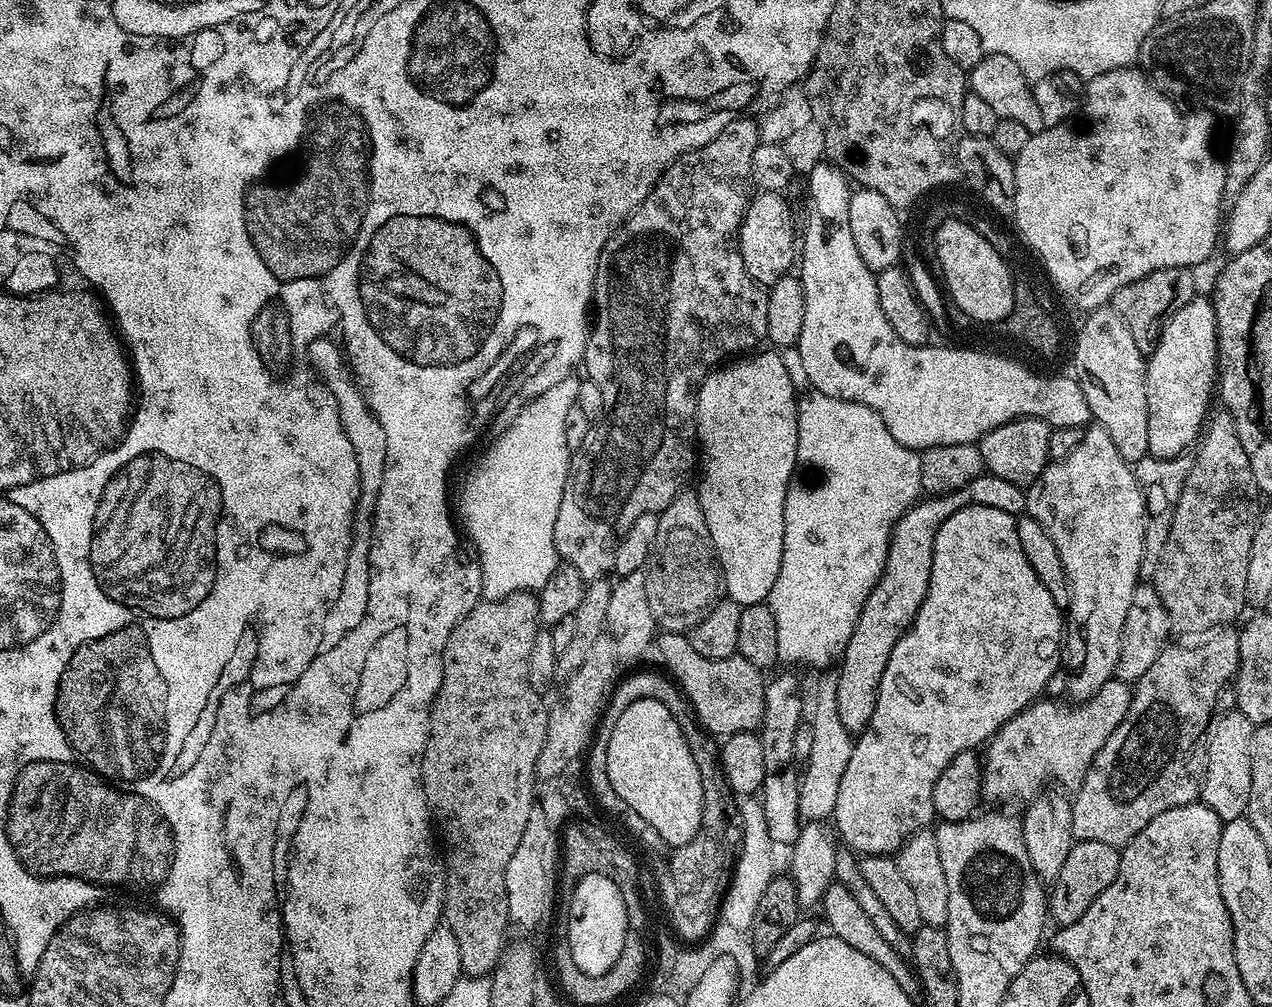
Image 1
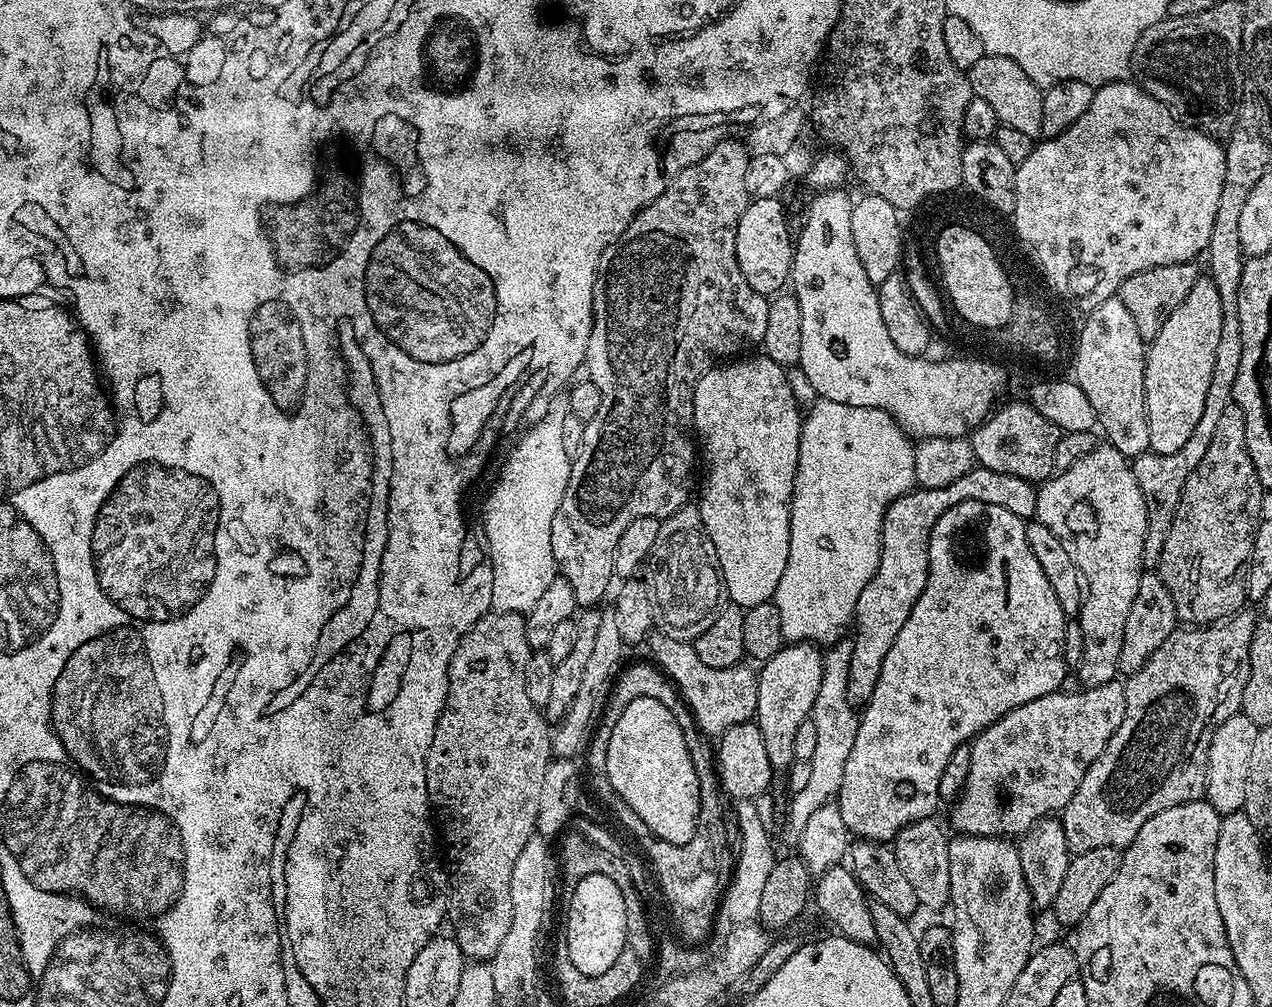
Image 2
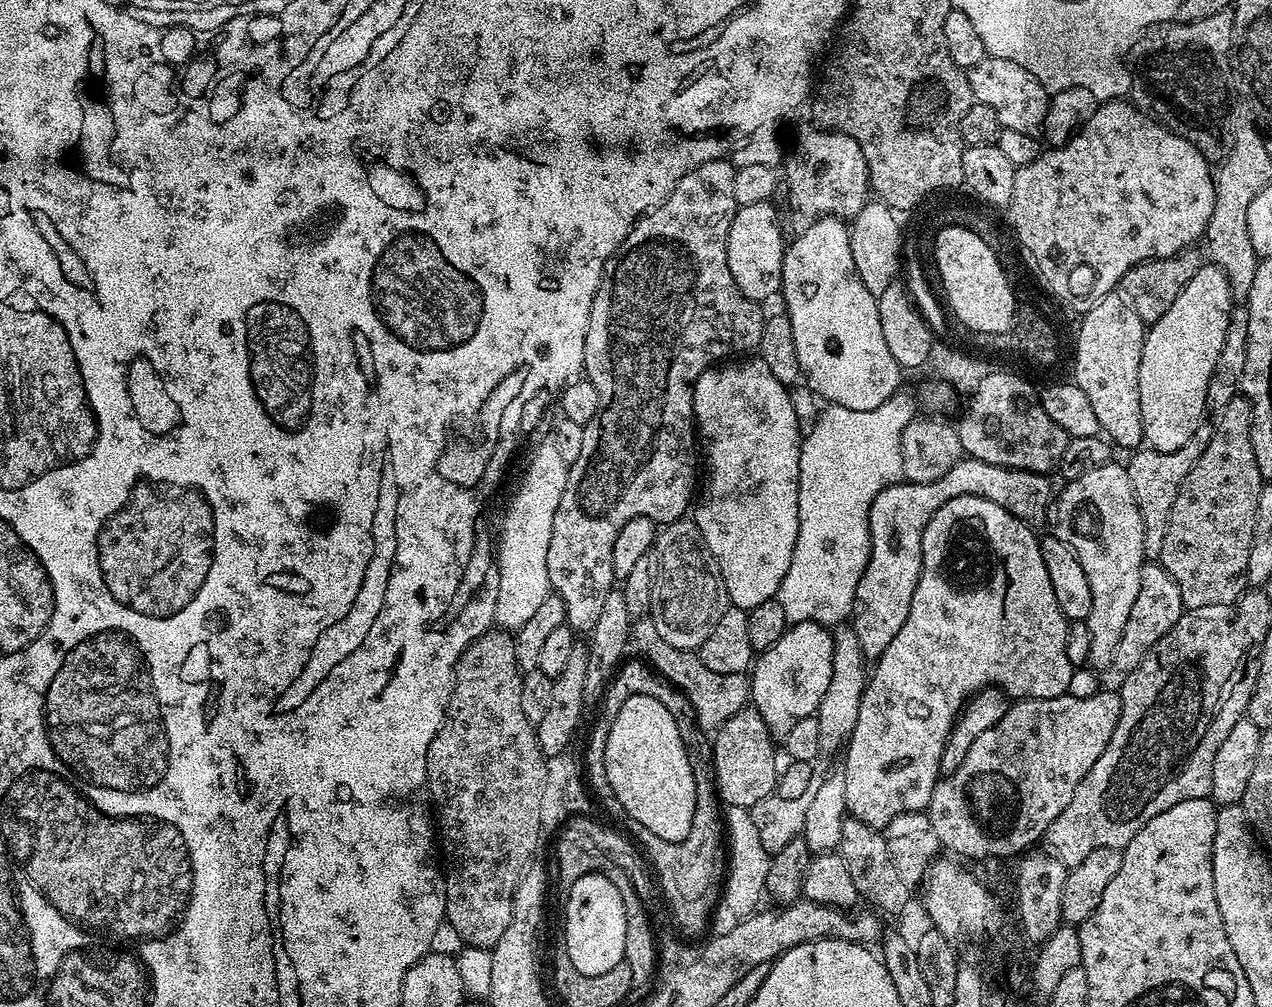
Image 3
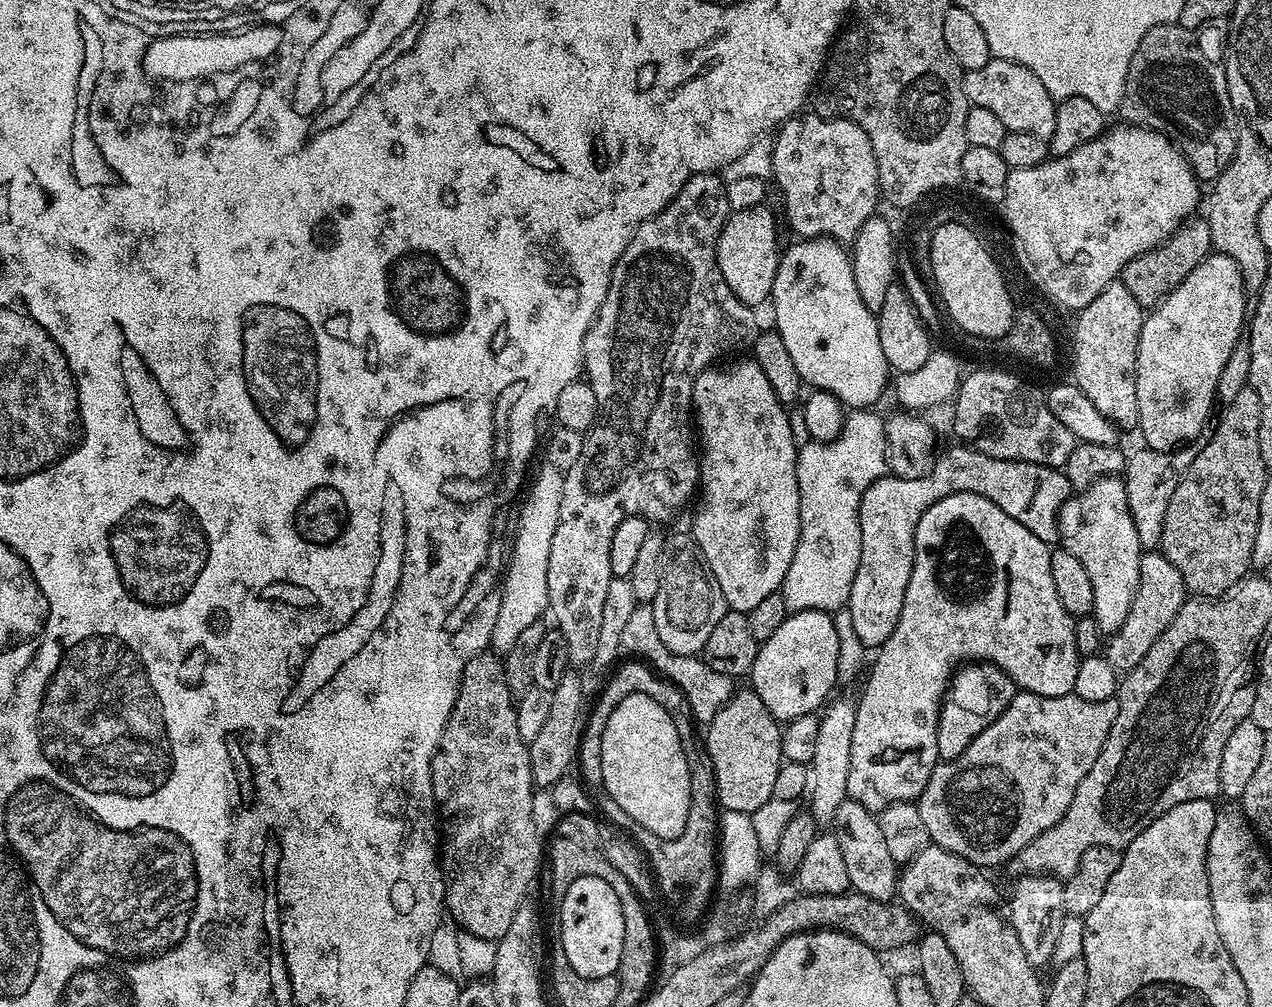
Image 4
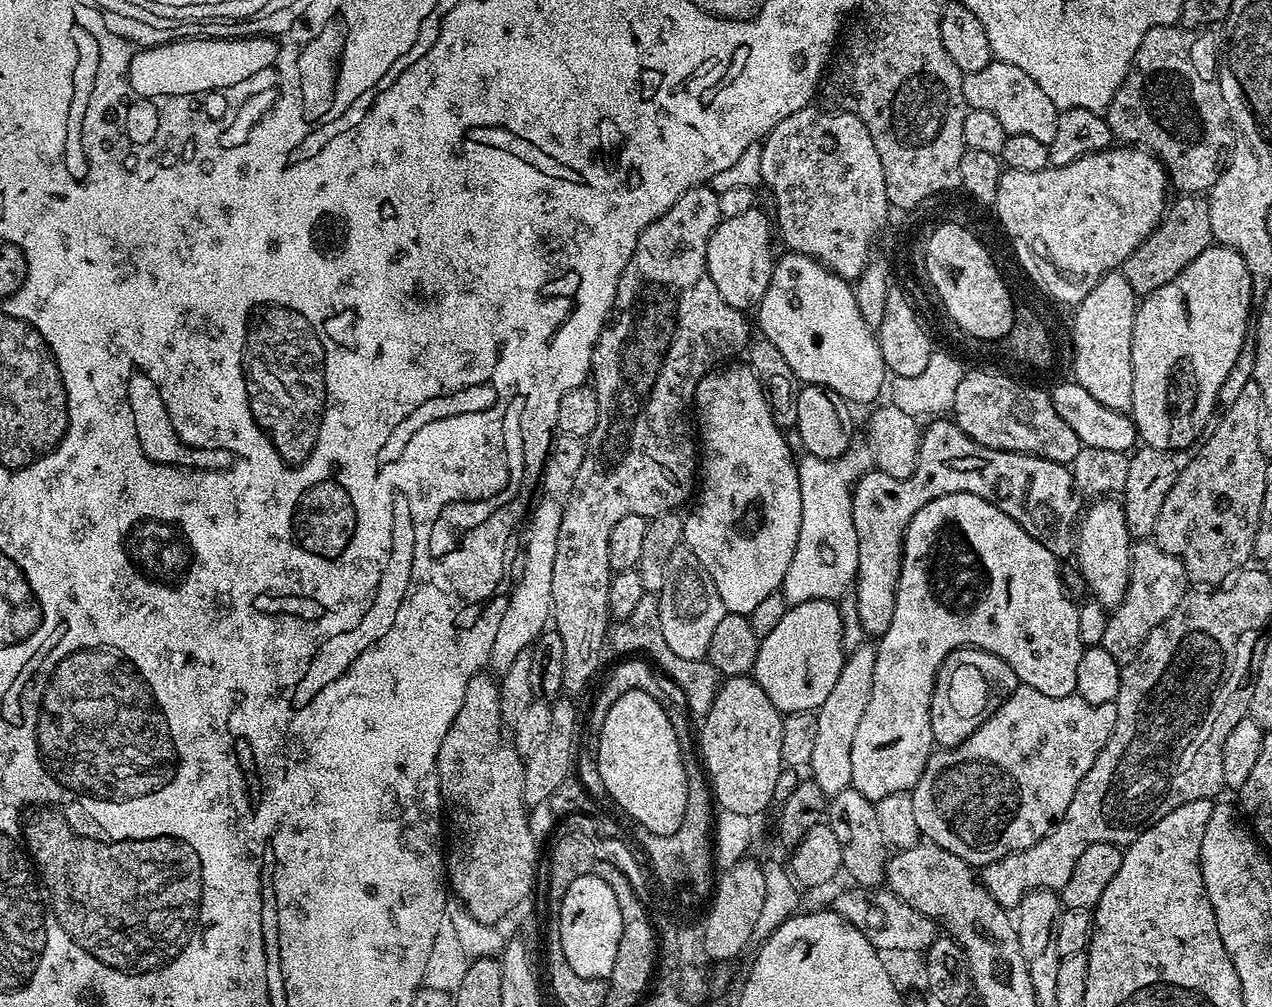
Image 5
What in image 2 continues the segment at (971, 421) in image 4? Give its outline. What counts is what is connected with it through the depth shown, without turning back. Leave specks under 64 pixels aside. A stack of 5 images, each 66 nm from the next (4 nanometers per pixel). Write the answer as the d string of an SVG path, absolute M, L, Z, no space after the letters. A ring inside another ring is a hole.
M1009 399L1001 403L970 434L972 449L979 467L998 474L1014 474L1039 485L1057 471L1056 451L1062 435L1061 428L1050 422L1026 400Z

